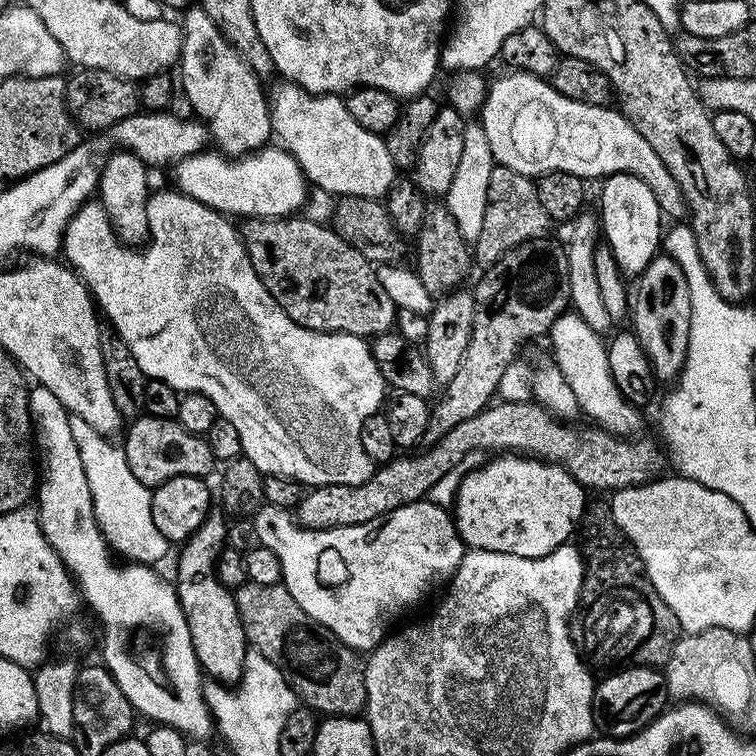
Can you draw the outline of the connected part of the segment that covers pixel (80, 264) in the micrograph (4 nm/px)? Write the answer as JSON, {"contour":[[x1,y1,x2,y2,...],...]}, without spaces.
{"contour":[[179,190,172,192,153,191,148,198,149,230,144,252,136,252,135,247,125,246,121,243,112,229,112,223,104,207,99,202,81,204,80,209,72,216,64,231,64,243,62,256,70,265,73,272,83,280,92,299,96,301,96,307,110,323,111,331,130,346,134,358,138,358,138,366,144,371,149,380,161,380,166,382,176,392,201,392,206,394,214,402,217,413,225,416,238,430,238,438,242,438,242,453,248,457,263,474,273,476,289,476,291,480,299,480,301,485,315,486,318,484,365,484,372,477,374,465,372,459,362,450,362,422,381,411,385,403,386,385,382,374,378,370,376,360,372,357,369,341,362,336,352,336,344,332,315,332,312,329,304,329,291,320,279,306,278,302,270,296,266,286,259,281,258,274,251,266,247,250,238,235,238,228,227,215,215,212,202,202,184,195]]}

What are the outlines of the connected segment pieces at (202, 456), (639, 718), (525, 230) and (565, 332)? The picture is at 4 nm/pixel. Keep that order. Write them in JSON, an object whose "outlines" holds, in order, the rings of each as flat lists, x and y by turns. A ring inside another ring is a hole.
{"outlines":[[[141,414,131,421,132,424,123,433,122,447,126,454,126,466,134,473,134,478,148,489,157,488,162,482,179,476,211,477,212,467,218,464,210,450,207,439,198,434,190,434,178,421,167,420]],[[647,666,631,667,621,667,616,670,621,672,616,672,596,684,592,713,596,719,596,732,601,737,621,740,632,736,635,732,642,731,651,720,655,720,669,703,668,687,661,669]],[[496,164,490,170,490,190,486,190,486,219,482,222,482,234,474,242,474,260,480,266,497,264,514,246,531,240,533,236,543,236,549,231,550,221,546,210,542,210,542,202,538,202,536,180,526,174,518,174,518,170,510,170,506,166]],[[567,312,553,322,548,339,552,346,553,363,562,371,570,390,574,391,581,413,594,420,592,422,597,427,615,436,630,438,637,435,642,426,641,409,630,403,614,382,603,337,575,312]]]}

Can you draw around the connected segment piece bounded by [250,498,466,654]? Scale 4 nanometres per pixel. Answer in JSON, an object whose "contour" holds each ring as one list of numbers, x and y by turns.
{"contour":[[428,498,404,504,362,526,326,530,301,528,289,509,269,504,261,506,250,523,260,539,257,540,259,547,278,554,278,562,282,562,282,582,294,602,298,602,298,606,302,606,314,622,333,632,346,647,355,648,361,654,367,654,380,645,393,627,392,619,402,615,411,604,418,603,435,580,447,581,451,578,466,551,453,513]]}

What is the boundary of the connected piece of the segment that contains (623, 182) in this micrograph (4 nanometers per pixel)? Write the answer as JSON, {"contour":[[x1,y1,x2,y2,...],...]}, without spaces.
{"contour":[[625,172,607,177,600,186,598,217,603,239,614,250,614,258,618,258,618,266,625,277,637,277,657,255,662,244,664,225,660,222,660,203,654,198,654,190,650,190,646,182]]}

